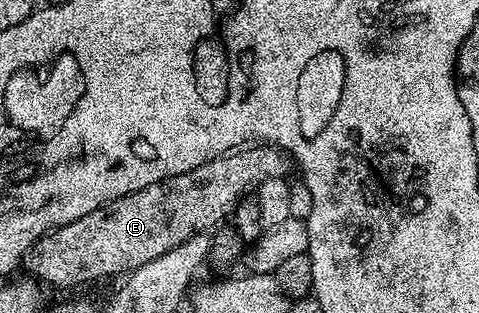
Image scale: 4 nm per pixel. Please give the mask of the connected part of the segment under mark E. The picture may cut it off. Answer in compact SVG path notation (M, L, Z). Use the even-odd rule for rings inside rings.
M255 144L226 152L224 156L211 158L211 162L203 162L203 166L195 166L195 170L187 170L187 174L175 174L151 186L143 186L143 190L135 190L135 194L112 200L110 204L99 206L99 210L91 210L91 214L83 214L83 218L67 226L54 228L30 248L27 268L29 264L30 270L34 272L30 273L50 289L77 288L80 284L89 284L104 276L117 276L120 272L128 274L175 250L175 246L187 242L192 236L200 236L216 229L224 221L221 220L224 216L225 219L232 217L233 208L244 196L271 178L286 179L290 175L289 168L291 169L291 161L288 154L272 144Z

